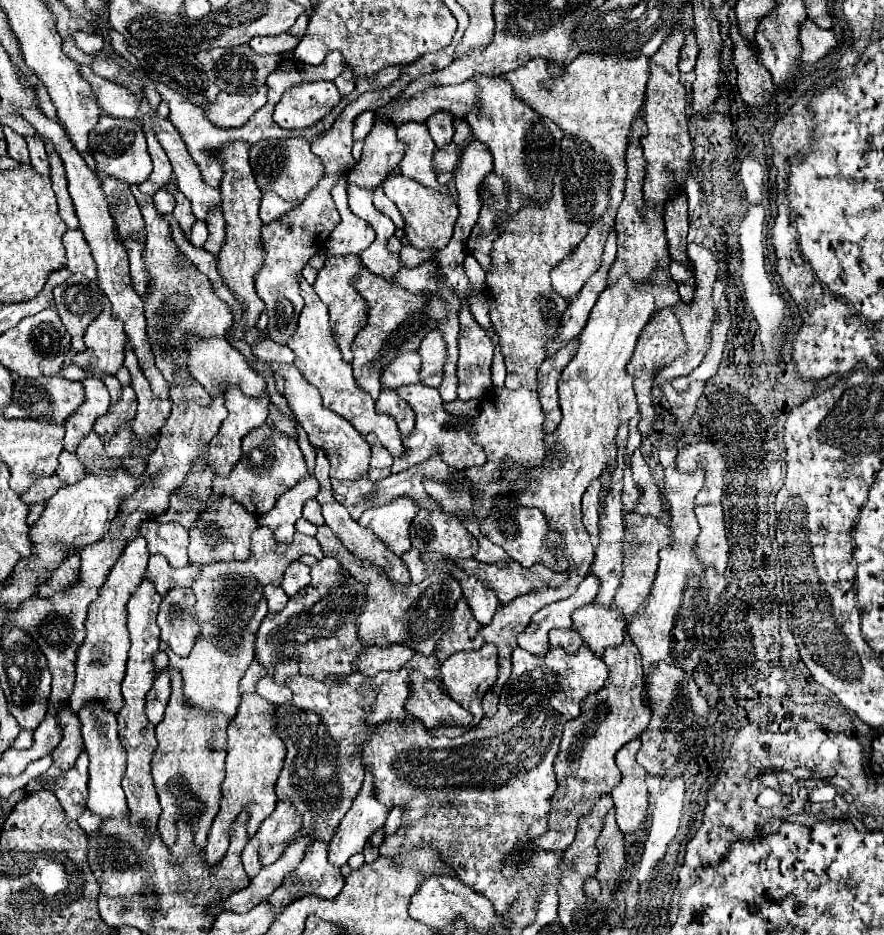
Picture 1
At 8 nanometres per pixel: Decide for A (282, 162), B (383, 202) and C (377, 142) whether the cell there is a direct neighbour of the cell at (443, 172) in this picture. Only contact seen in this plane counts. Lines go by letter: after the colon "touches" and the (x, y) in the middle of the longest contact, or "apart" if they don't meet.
A: apart
B: apart
C: apart

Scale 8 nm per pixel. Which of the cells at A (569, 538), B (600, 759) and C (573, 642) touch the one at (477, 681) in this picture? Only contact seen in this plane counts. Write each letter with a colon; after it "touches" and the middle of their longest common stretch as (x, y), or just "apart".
A: touches (496, 678)
B: apart
C: apart

